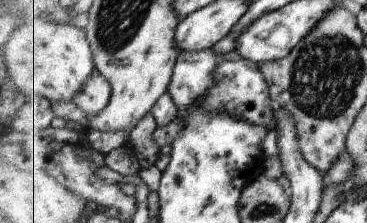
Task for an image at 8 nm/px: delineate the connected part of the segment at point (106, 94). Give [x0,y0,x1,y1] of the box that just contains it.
[73,72,113,117]

